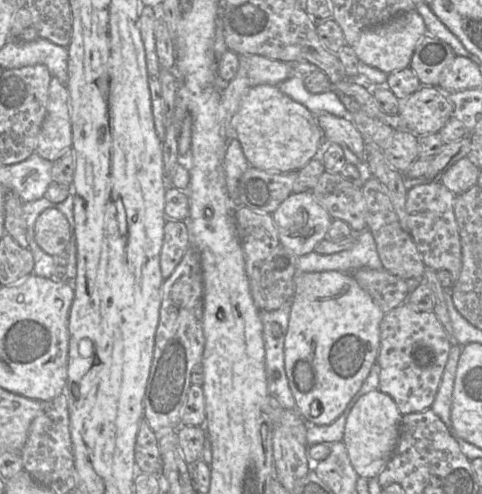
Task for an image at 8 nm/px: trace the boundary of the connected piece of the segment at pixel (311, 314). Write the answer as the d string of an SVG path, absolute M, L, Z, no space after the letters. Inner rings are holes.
M340 271L297 272L288 330L284 340L284 361L288 385L296 410L308 425L329 425L345 410L359 391L380 349L380 323L384 313L350 273Z

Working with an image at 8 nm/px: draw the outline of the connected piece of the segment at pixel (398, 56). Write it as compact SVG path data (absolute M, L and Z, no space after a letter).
M411 10L365 29L353 49L361 62L389 74L410 66L413 53L426 33L423 17L416 10Z

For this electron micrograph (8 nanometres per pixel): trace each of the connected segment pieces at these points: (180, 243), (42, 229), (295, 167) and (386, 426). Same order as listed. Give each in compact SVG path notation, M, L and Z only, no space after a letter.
M167 219L160 252L160 270L164 279L172 274L189 246L189 234L185 222Z
M46 208L35 221L34 237L45 253L59 255L69 245L69 222L57 208Z
M261 84L250 87L232 120L236 138L250 166L269 172L299 171L322 151L323 132L317 116L304 105L284 94L278 85Z
M379 389L362 395L352 407L345 424L344 443L351 464L362 478L376 478L390 459L398 442L402 415L394 400Z

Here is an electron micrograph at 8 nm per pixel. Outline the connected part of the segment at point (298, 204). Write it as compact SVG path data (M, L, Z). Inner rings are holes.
M312 192L291 193L272 213L279 242L297 257L314 251L316 245L327 238L332 217L315 199Z

